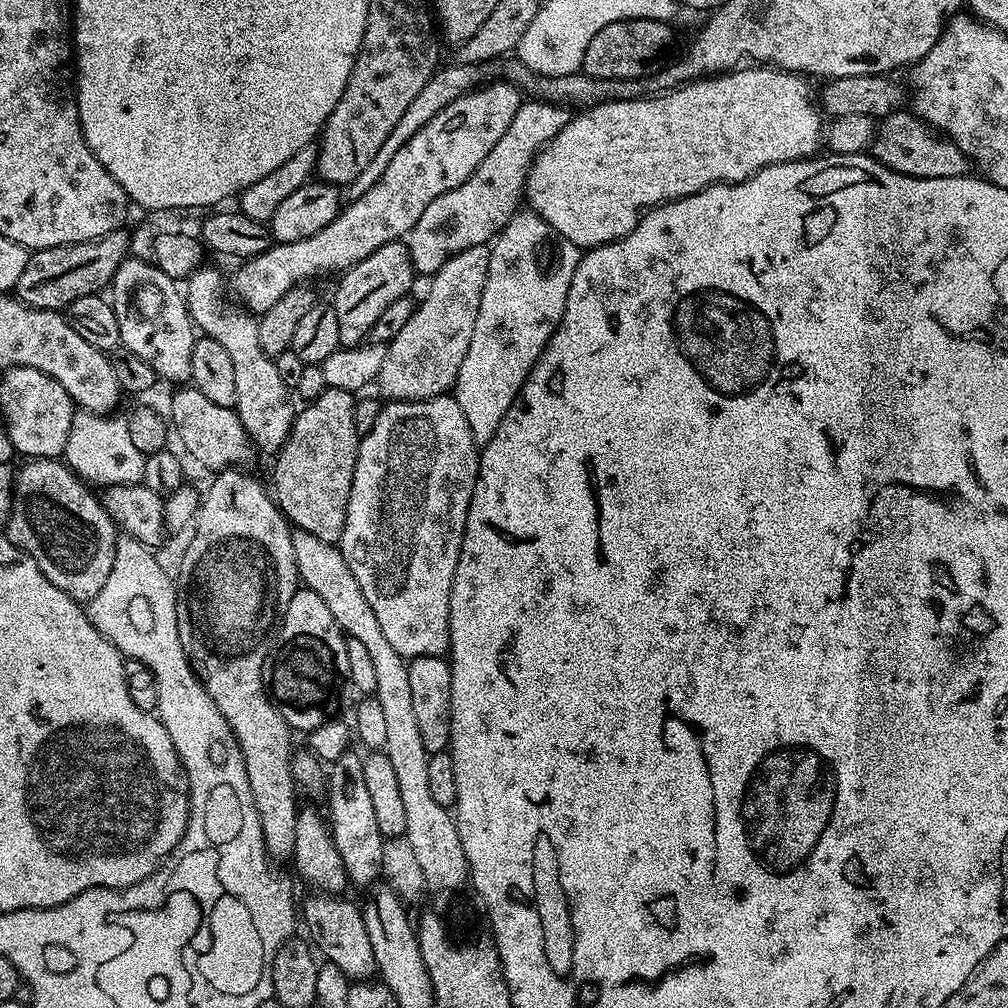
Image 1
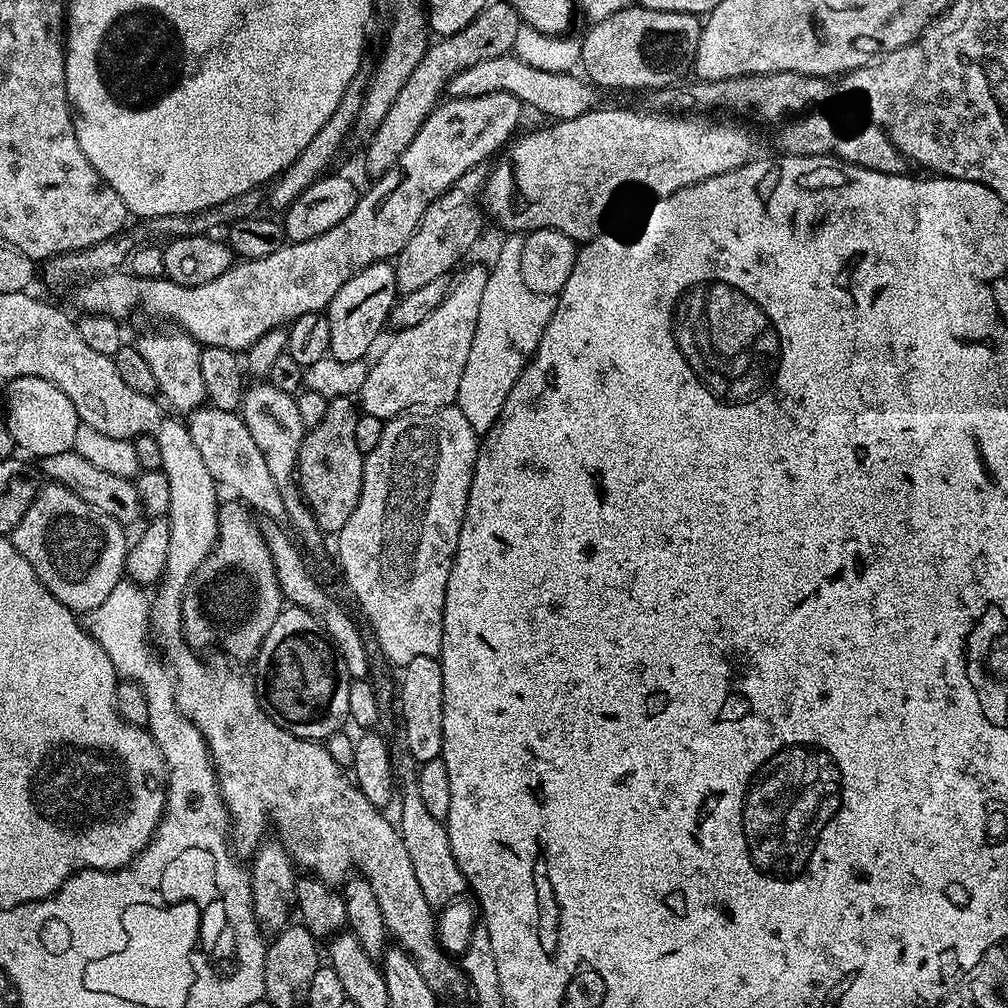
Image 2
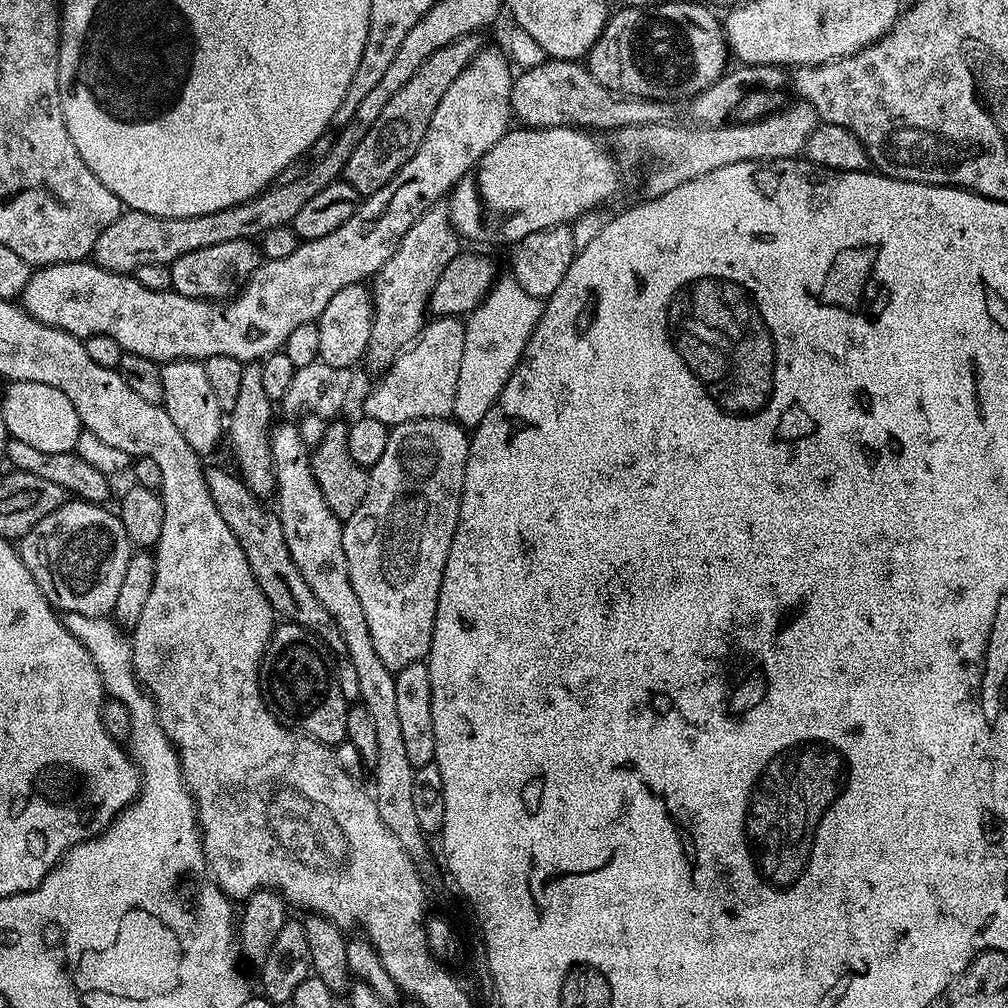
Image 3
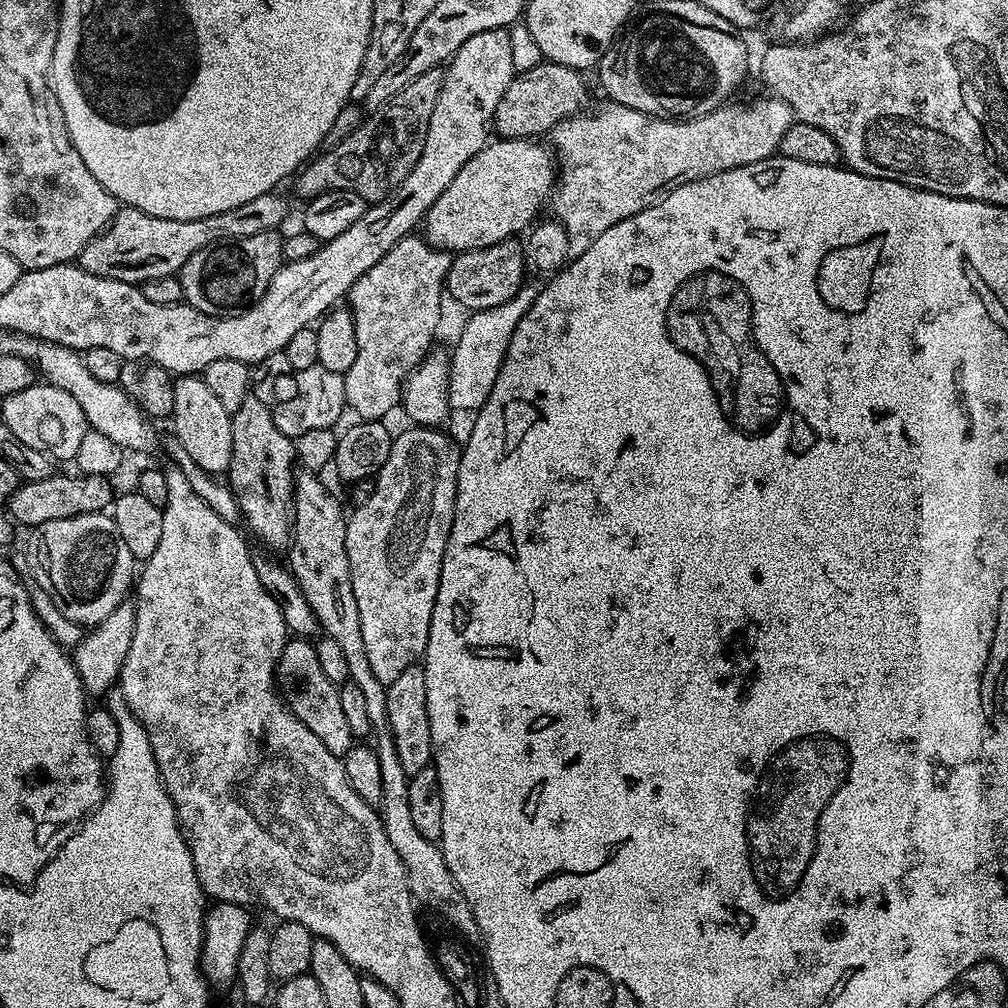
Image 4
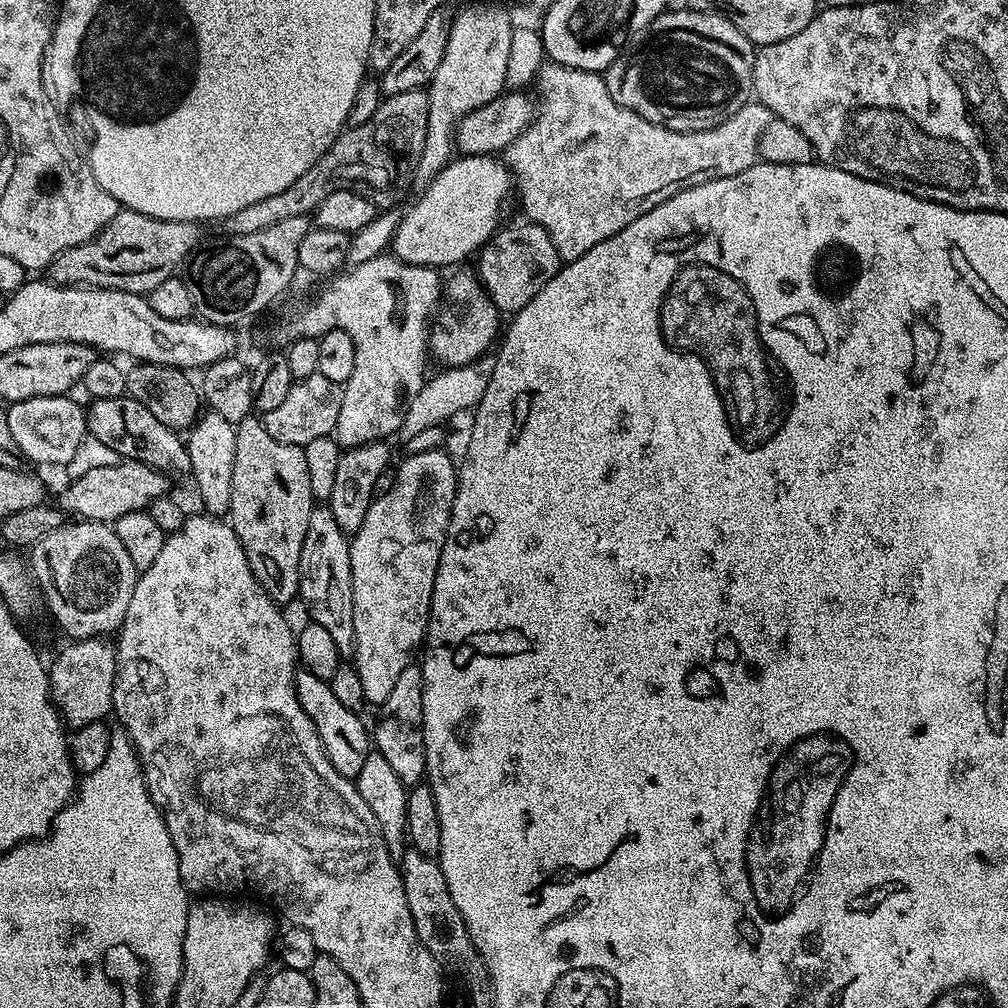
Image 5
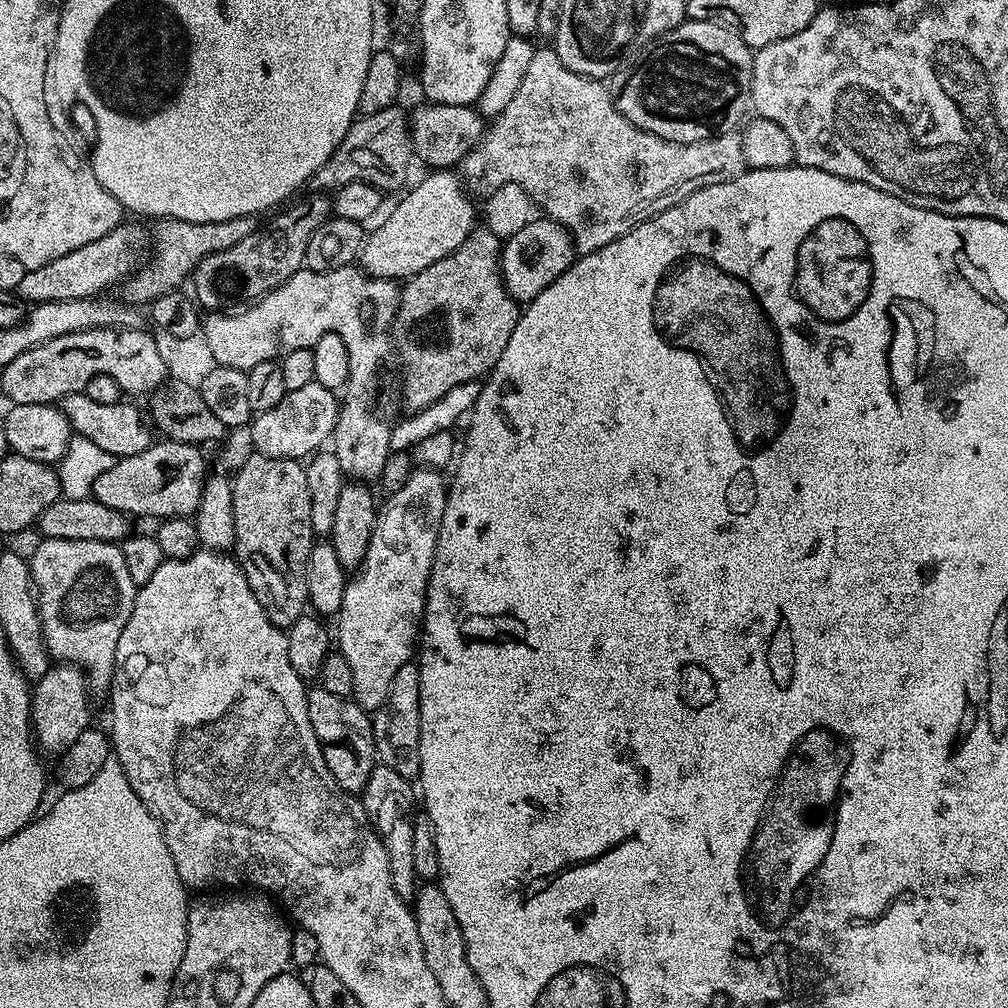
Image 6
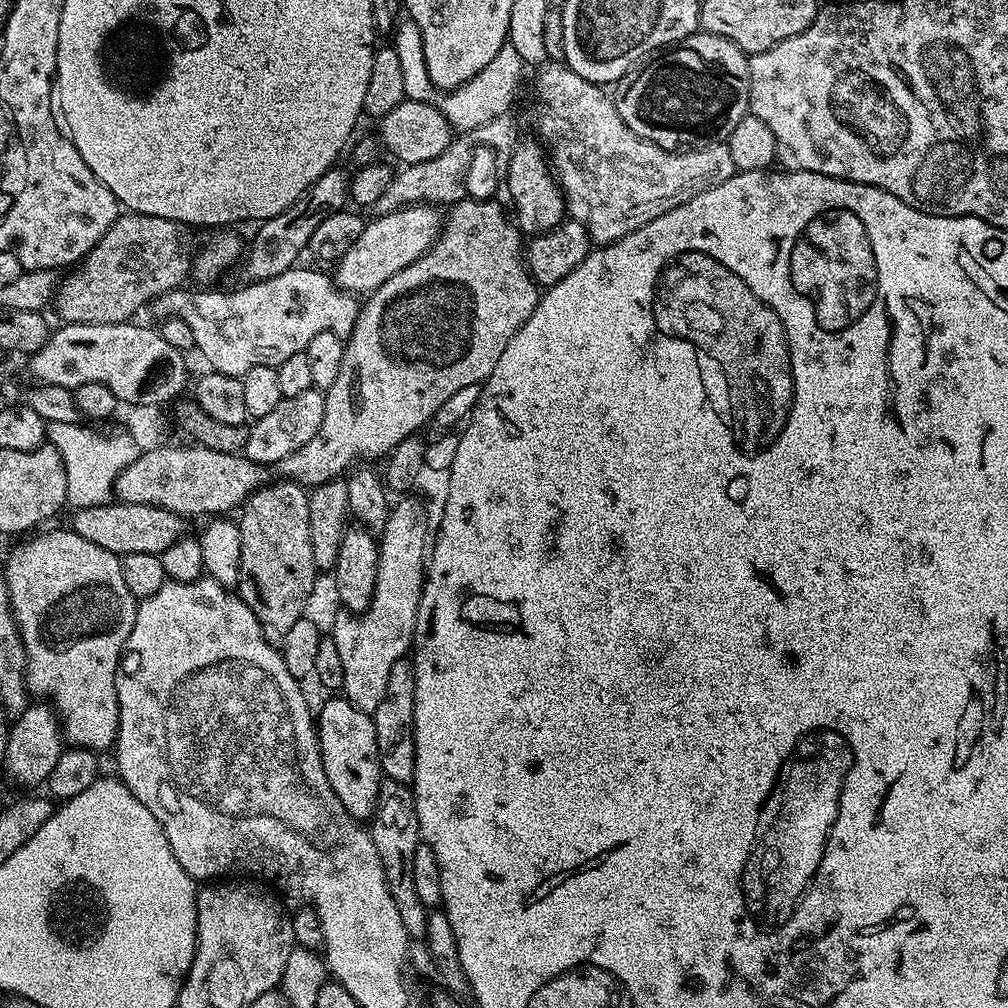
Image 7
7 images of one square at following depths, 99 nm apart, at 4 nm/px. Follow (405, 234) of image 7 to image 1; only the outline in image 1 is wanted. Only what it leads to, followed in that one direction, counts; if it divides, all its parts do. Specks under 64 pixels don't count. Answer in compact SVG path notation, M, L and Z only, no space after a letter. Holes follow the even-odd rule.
M737 66L730 72L722 72L714 76L706 76L698 80L692 80L688 84L682 84L679 88L673 88L663 94L655 96L645 96L642 100L608 100L605 104L593 104L591 108L581 111L579 114L573 115L568 121L568 125L562 130L558 130L558 134L554 137L545 148L536 155L536 160L532 164L532 169L528 171L528 182L526 185L526 204L531 211L536 212L548 224L549 229L553 233L556 232L561 237L561 241L576 245L581 250L589 248L597 248L599 244L609 244L615 240L621 240L626 234L630 234L630 230L634 230L634 226L638 226L638 222L644 217L644 214L657 208L659 204L667 204L669 200L680 200L684 196L692 196L696 192L701 192L702 189L708 188L711 184L736 184L739 180L745 180L754 175L758 170L762 170L771 164L781 164L787 160L807 160L815 157L822 148L822 133L826 128L826 120L822 115L821 109L818 107L817 101L814 99L814 88L810 85L809 77L799 72L787 72L784 68L774 68L771 66Z

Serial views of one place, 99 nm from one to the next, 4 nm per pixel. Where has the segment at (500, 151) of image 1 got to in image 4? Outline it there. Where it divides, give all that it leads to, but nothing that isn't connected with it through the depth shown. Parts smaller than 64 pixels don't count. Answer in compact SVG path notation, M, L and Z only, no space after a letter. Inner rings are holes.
M413 234L402 238L394 246L394 250L390 250L390 254L386 254L386 258L381 258L375 266L370 266L370 270L366 270L366 274L362 274L362 278L358 278L358 282L354 282L354 286L349 290L346 297L347 307L354 318L354 330L358 334L358 358L356 359L356 368L362 370L364 368L364 388L354 388L354 386L346 387L346 404L349 409L352 408L357 412L360 420L380 420L391 410L392 407L399 405L402 400L402 382L408 379L413 371L424 360L426 353L433 347L432 339L436 336L436 327L440 324L440 307L446 301L446 281L448 279L448 271L452 265L453 257L445 252L443 248L434 248L423 235Z

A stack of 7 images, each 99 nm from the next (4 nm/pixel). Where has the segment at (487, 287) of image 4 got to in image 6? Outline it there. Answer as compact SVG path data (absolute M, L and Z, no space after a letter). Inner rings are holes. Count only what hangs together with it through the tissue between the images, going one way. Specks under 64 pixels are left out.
M537 218L519 230L518 234L505 239L500 249L500 273L504 285L517 302L538 298L554 278L561 276L577 260L576 243L559 222Z

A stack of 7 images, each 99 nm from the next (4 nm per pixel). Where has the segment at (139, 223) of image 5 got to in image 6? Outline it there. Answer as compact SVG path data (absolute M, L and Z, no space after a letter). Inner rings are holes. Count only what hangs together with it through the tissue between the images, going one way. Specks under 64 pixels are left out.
M121 222L114 230L110 230L110 234L102 234L102 238L96 241L86 242L86 246L78 246L78 250L70 250L70 254L62 254L62 258L46 262L46 266L27 269L18 295L29 305L99 297L106 288L115 289L145 263L149 240L147 227L144 229L140 224Z

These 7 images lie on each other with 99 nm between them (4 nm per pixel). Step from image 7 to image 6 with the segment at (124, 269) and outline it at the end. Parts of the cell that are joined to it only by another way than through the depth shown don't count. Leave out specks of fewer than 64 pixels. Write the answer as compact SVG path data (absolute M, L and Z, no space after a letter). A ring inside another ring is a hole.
M239 216L226 222L186 222L164 218L157 224L160 225L156 229L153 227L150 232L151 243L156 243L156 249L153 247L150 252L150 262L138 267L119 285L119 299L129 306L148 306L162 294L177 291L183 285L180 283L183 280L185 283L195 272L202 258L215 252L230 250L230 246L238 246L238 242L250 238L250 234L258 231L258 220L255 216Z

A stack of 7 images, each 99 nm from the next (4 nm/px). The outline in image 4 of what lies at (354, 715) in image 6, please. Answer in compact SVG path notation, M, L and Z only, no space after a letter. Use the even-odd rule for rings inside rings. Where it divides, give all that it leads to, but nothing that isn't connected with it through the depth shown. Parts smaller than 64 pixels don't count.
M292 638L285 644L276 663L276 690L280 693L284 705L289 708L309 730L318 734L318 738L335 756L343 758L352 747L354 737L350 722L342 710L342 698L339 687L326 678L322 666L318 666L318 654L315 643L308 638Z

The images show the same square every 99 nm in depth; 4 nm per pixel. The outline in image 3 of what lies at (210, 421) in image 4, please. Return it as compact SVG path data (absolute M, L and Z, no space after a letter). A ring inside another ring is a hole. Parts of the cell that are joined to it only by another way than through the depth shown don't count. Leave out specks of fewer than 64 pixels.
M170 360L160 364L162 374L162 394L164 395L162 406L166 414L170 414L170 419L174 421L174 426L182 430L182 438L190 442L193 450L201 454L212 452L216 448L216 443L222 440L226 432L226 412L218 406L218 397L214 395L210 381L206 378L206 370L199 360Z

